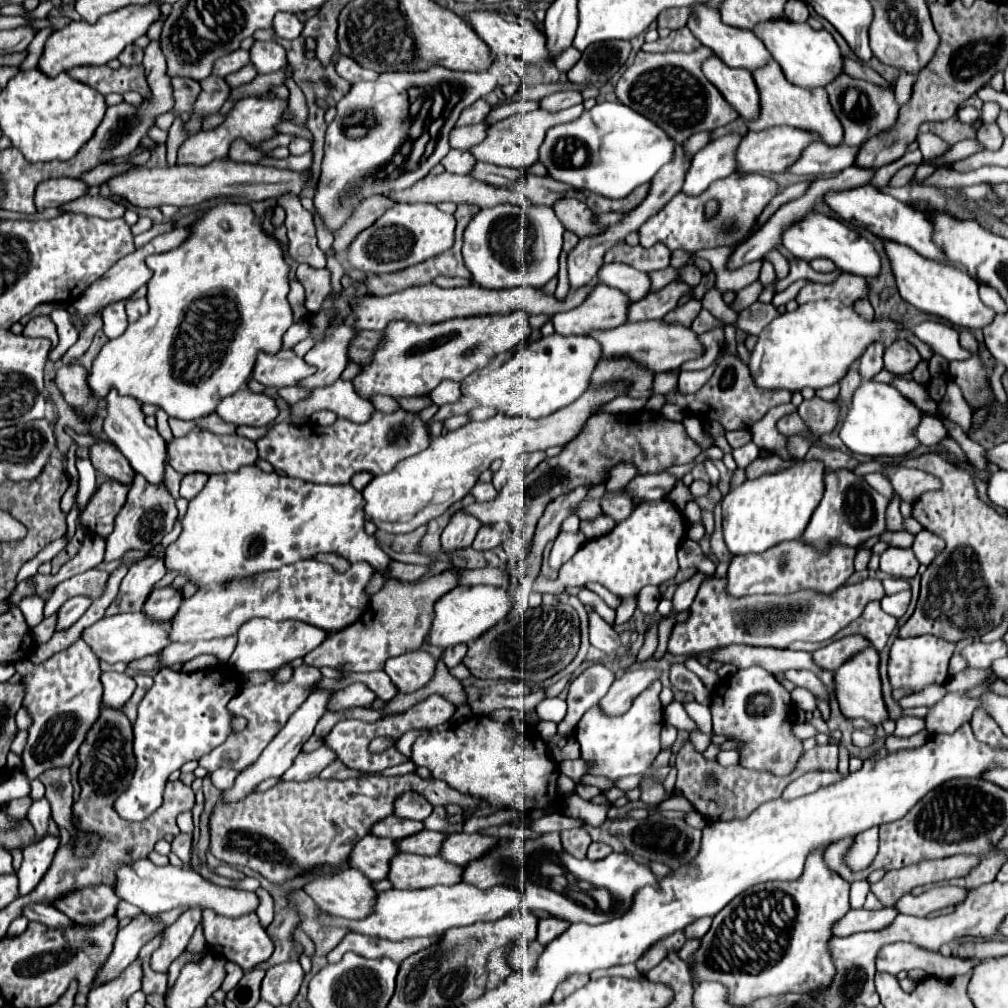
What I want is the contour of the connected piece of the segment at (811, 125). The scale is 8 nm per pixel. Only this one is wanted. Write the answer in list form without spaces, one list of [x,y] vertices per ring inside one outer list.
[[[770,61],[770,65],[766,65],[766,69],[758,69],[758,73],[752,73],[752,75],[758,85],[758,93],[762,95],[762,113],[754,125],[748,125],[748,129],[764,131],[764,129],[770,129],[776,125],[788,125],[788,127],[796,127],[796,129],[802,129],[808,133],[816,133],[820,137],[820,141],[830,147],[836,147],[842,143],[844,129],[842,129],[842,123],[838,121],[838,117],[830,105],[828,93],[824,89],[806,91],[806,89],[800,89],[800,87],[788,83],[776,61]]]

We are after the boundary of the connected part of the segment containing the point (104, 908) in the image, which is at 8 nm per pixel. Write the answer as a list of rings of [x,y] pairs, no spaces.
[[[96,885],[88,889],[78,889],[64,899],[52,903],[56,909],[62,909],[72,921],[84,925],[100,925],[106,917],[116,915],[120,897],[108,885]]]

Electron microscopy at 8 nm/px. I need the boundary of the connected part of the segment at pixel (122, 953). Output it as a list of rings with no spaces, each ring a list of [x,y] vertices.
[[[148,915],[136,917],[126,927],[122,927],[116,935],[116,941],[114,941],[114,947],[112,947],[108,959],[98,969],[98,977],[92,981],[92,989],[122,975],[124,969],[136,959],[142,945],[148,943],[150,937],[154,937],[160,929],[164,929],[164,925],[150,921]]]

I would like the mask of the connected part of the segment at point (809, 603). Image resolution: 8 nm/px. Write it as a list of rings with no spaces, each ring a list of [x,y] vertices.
[[[708,577],[690,607],[690,621],[686,625],[674,625],[668,639],[670,655],[700,653],[732,643],[754,647],[788,647],[790,641],[828,641],[850,621],[854,621],[868,601],[882,599],[884,587],[878,579],[864,579],[862,583],[840,587],[830,595],[816,593],[792,593],[792,595],[750,595],[730,599],[722,593],[726,579]]]

